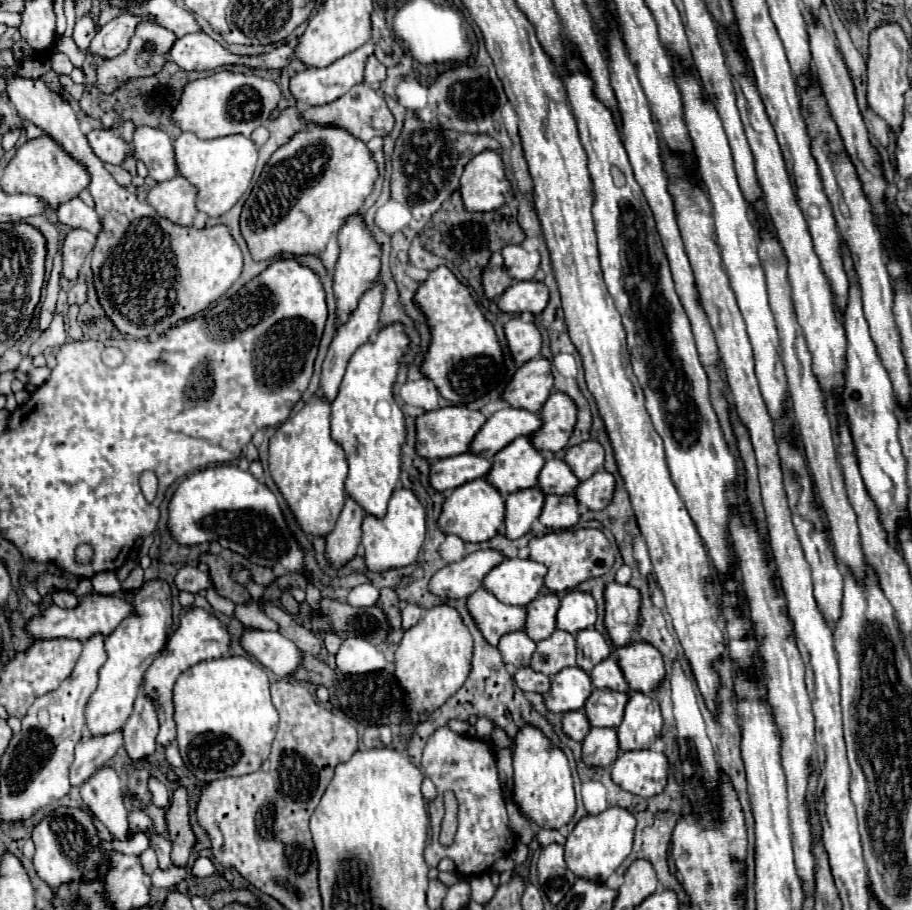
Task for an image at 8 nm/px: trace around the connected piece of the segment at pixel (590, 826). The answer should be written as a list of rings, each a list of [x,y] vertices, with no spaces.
[[[607,808],[597,816],[585,816],[577,822],[573,832],[567,836],[565,842],[565,862],[567,868],[585,880],[595,880],[605,884],[609,874],[613,874],[619,864],[629,856],[633,846],[633,830],[635,830],[635,816],[625,808]]]

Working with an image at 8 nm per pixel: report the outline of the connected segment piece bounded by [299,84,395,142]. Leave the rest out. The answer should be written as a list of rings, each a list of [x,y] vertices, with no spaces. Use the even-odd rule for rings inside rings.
[[[357,84],[353,86],[347,94],[343,94],[341,98],[323,104],[323,106],[311,106],[303,112],[299,112],[299,118],[303,122],[313,122],[313,124],[321,124],[321,126],[335,126],[335,128],[343,128],[349,134],[353,134],[357,140],[361,142],[369,142],[375,136],[387,136],[393,130],[393,114],[389,112],[385,98],[381,92],[369,88],[367,84]]]

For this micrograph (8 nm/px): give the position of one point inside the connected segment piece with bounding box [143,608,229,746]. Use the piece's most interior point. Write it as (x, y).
(200, 636)

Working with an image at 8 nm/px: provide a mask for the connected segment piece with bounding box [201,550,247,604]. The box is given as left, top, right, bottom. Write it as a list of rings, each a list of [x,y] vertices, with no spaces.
[[[223,550],[221,554],[213,556],[213,554],[203,554],[201,556],[201,562],[205,562],[209,566],[209,576],[211,576],[211,582],[215,586],[215,590],[223,596],[223,598],[229,598],[231,602],[235,604],[245,604],[247,600],[243,598],[243,586],[235,584],[231,578],[229,578],[229,570],[231,570],[231,564],[235,562],[247,562],[247,558],[243,558],[241,554],[237,552],[231,552],[231,550]]]

